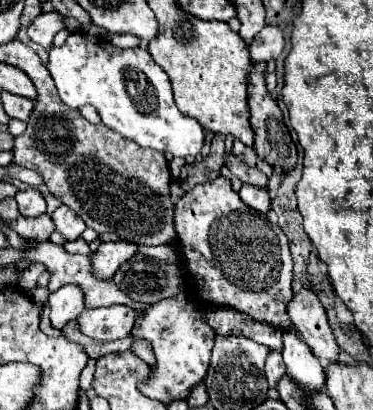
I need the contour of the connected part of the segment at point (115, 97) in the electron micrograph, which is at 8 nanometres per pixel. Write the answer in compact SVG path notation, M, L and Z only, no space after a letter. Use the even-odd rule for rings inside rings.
M71 33L62 47L48 51L50 71L60 99L68 107L90 103L102 123L140 147L168 151L174 157L198 157L204 147L204 129L196 119L182 115L172 99L168 75L154 63L146 47L118 49L110 41L100 41L83 33Z

